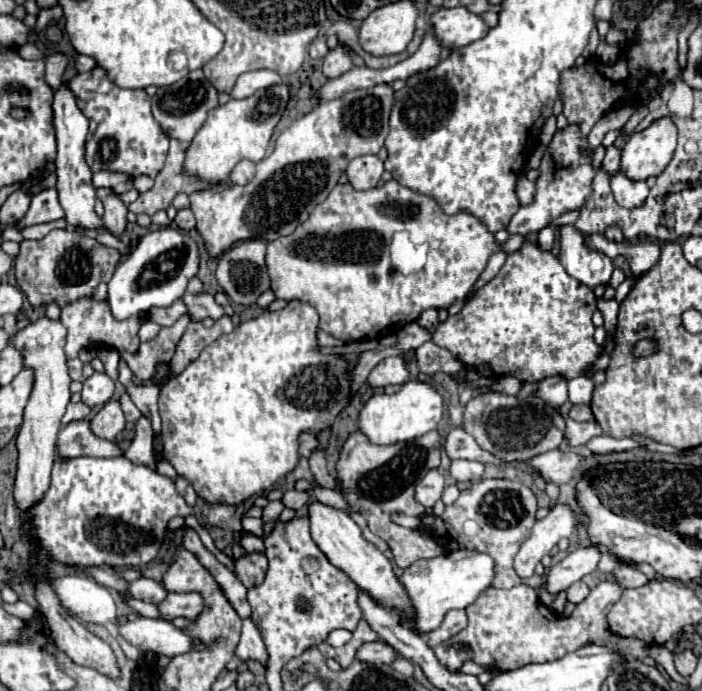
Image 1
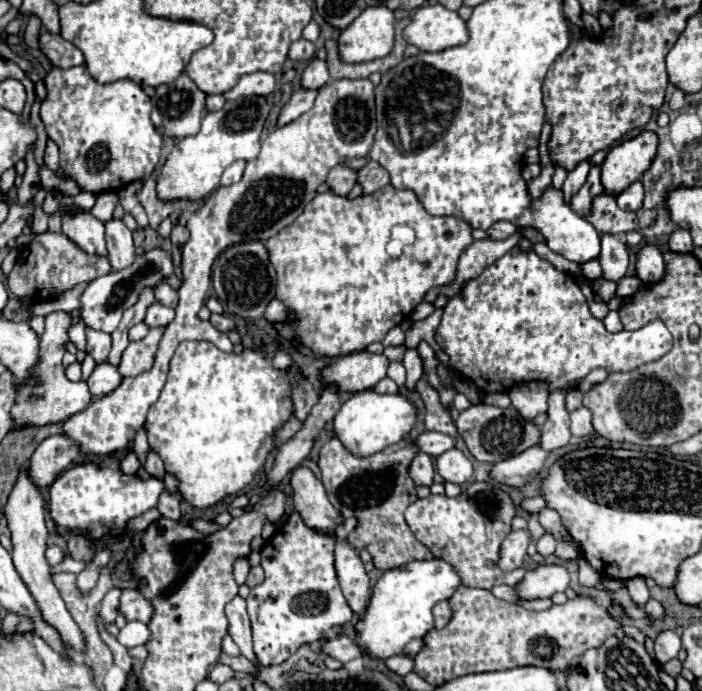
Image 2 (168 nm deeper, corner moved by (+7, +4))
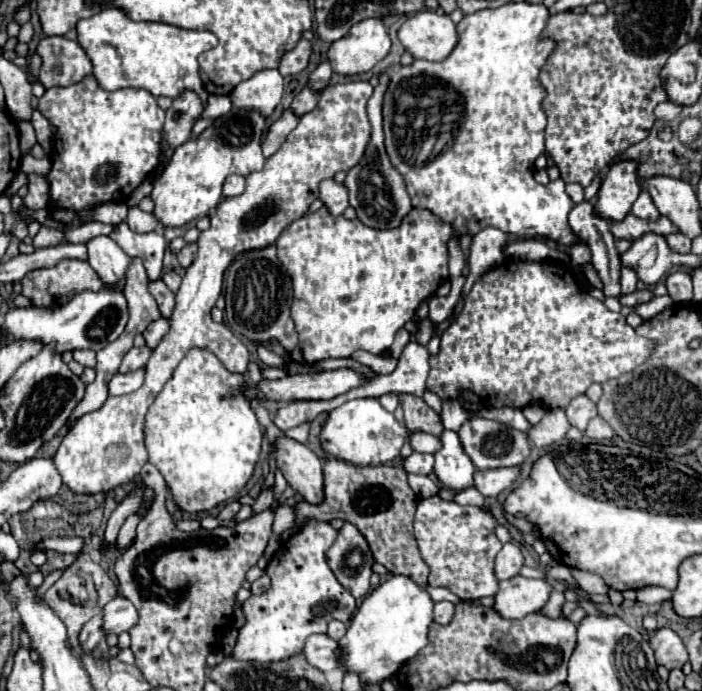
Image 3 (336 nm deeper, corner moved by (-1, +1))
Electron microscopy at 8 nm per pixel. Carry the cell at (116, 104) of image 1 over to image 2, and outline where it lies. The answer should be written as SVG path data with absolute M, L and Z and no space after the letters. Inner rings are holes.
M75 66L69 70L53 68L45 76L47 96L41 102L39 116L45 124L47 136L59 146L59 178L71 178L79 184L83 192L121 192L123 186L133 180L147 178L155 170L161 154L163 138L151 122L151 98L131 80L117 80L111 84L99 84L87 72L85 66Z

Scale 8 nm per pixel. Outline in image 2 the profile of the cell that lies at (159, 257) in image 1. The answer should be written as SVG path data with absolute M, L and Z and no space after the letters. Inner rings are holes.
M149 250L143 256L137 256L137 260L131 268L127 268L123 272L109 272L105 276L93 280L79 298L81 300L79 314L85 322L85 326L91 330L101 330L101 332L111 334L119 326L123 312L137 302L139 292L145 286L157 286L165 276L171 276L171 274L173 274L171 258L163 250Z

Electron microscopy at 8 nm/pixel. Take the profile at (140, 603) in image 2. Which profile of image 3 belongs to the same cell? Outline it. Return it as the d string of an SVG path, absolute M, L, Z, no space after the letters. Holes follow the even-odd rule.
M121 595L115 597L111 603L107 603L107 607L103 609L103 629L105 633L123 633L129 631L131 627L135 627L135 623L139 623L139 613L135 611L135 605L129 599L123 599Z

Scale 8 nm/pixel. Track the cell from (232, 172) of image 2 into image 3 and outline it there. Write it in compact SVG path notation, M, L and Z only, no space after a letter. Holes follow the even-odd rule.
M229 175L223 185L223 197L235 197L245 191L245 177L241 175Z

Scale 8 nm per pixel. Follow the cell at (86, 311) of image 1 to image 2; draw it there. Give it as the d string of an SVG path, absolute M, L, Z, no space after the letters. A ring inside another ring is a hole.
M51 312L49 316L45 316L45 332L41 336L41 342L39 342L39 360L37 364L33 366L33 380L23 380L23 382L17 382L15 384L15 392L17 392L17 398L15 398L15 404L11 408L11 418L13 418L13 428L25 428L25 426L47 426L47 424L55 424L55 422L65 422L69 416L85 410L89 406L89 402L93 400L91 392L89 392L89 386L85 382L71 382L67 380L65 376L65 368L61 364L61 358L65 354L65 344L69 342L69 332L71 328L71 316L67 312Z

